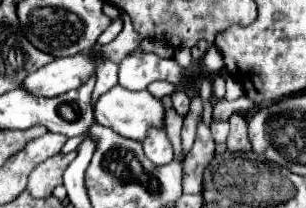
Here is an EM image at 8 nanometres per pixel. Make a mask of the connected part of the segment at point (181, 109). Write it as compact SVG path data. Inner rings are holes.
M175 91L175 93L171 95L171 101L173 101L173 107L175 107L175 111L177 111L179 115L187 115L189 101L191 101L187 93L183 93L183 91Z

